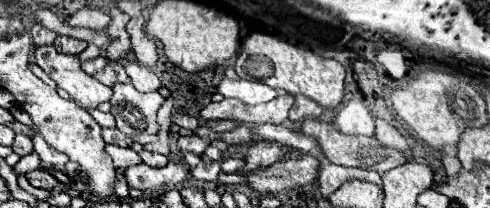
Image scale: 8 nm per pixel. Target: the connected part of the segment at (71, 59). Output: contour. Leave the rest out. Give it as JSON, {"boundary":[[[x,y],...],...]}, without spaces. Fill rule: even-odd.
{"boundary":[[[44,46],[36,48],[36,64],[58,84],[58,88],[66,90],[70,98],[86,110],[98,108],[112,96],[112,88],[82,72],[78,56],[60,54],[54,46]]]}

